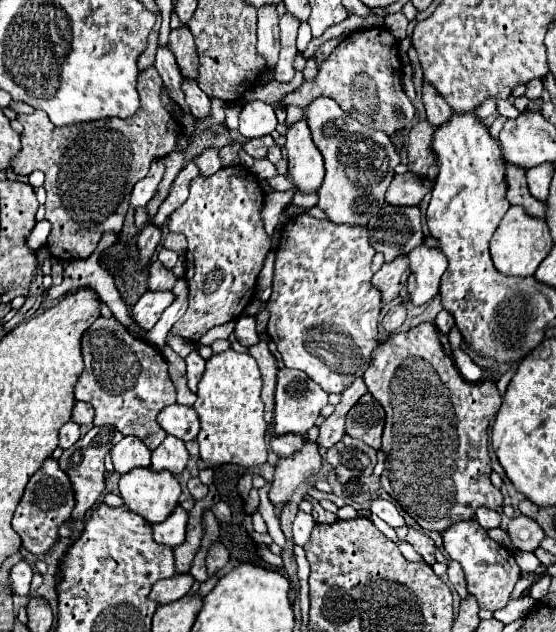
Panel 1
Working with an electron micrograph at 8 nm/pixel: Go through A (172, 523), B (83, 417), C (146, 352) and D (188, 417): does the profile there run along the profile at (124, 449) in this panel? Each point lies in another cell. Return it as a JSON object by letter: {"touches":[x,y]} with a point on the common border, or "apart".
{"A":"apart","B":"apart","C":{"touches":[140,441]},"D":"apart"}

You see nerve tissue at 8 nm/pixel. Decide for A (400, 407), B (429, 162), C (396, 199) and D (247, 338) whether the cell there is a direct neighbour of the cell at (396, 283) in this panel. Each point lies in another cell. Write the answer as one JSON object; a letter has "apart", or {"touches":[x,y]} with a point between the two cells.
{"A":"apart","B":"apart","C":"apart","D":"apart"}

